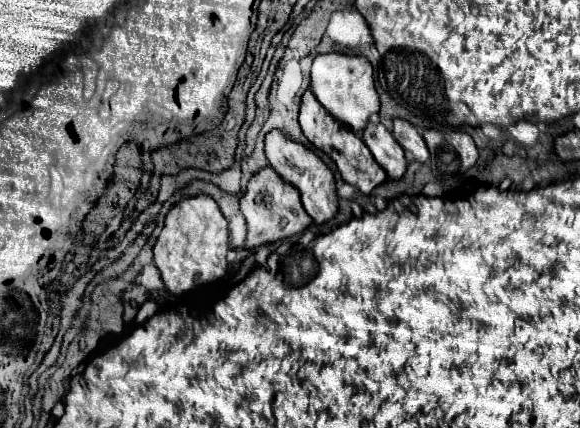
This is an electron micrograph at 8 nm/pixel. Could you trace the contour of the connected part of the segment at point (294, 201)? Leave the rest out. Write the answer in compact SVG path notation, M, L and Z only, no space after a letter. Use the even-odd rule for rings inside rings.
M265 167L251 177L247 191L241 197L241 213L247 219L247 245L245 245L247 249L255 249L265 243L275 243L285 237L293 237L311 225L311 217L305 213L297 189L285 183L271 167ZM261 195L263 201L257 203Z

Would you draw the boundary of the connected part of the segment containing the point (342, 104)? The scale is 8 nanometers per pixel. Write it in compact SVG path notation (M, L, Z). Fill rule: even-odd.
M327 53L317 55L311 67L311 87L317 101L325 107L325 111L337 121L351 127L353 133L361 133L369 123L369 117L379 111L379 95L375 91L373 67L361 55L339 55Z

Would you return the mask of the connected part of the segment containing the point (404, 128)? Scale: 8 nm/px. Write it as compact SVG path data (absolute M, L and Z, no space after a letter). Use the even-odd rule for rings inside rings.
M395 119L393 121L393 137L399 141L399 145L413 153L413 157L419 161L419 163L425 163L429 159L429 151L427 151L427 145L425 145L425 139L417 133L417 129L403 121L403 119Z

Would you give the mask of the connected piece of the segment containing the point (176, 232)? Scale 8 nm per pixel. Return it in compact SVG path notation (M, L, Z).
M199 195L183 199L169 211L165 227L153 247L153 265L159 269L165 289L175 297L183 297L199 287L211 285L225 277L227 251L229 251L227 219L211 197Z

